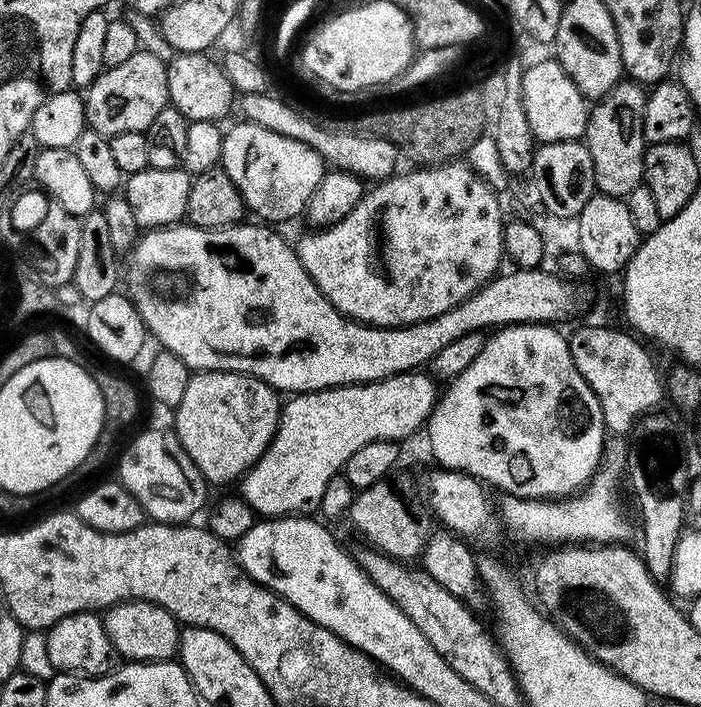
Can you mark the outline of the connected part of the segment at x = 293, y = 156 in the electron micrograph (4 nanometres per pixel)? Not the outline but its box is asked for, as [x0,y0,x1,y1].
[222,122,326,222]

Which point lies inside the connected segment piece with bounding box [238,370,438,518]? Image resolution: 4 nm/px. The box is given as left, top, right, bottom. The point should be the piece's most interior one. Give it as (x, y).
(318, 431)

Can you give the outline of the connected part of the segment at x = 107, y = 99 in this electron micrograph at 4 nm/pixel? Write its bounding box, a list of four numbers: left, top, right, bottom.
[84,48,170,138]

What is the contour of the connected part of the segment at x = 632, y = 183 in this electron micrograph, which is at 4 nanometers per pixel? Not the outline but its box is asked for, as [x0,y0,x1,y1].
[582,82,648,197]

